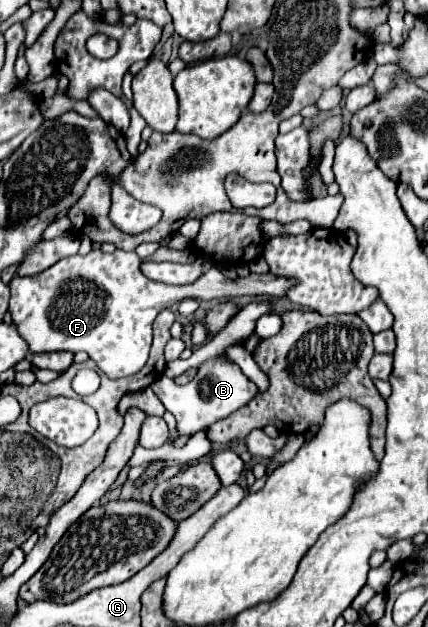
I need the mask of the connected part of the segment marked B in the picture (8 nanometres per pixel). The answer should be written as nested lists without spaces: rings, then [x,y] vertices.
[[[225,350],[219,352],[217,356],[205,360],[203,364],[199,364],[197,374],[189,384],[177,386],[171,378],[161,376],[157,382],[153,382],[151,388],[157,394],[157,398],[163,402],[167,412],[171,412],[175,416],[179,436],[207,430],[213,422],[227,418],[229,414],[239,410],[241,406],[245,406],[257,394],[257,386],[241,372],[241,368],[235,362],[231,362],[227,358]]]

